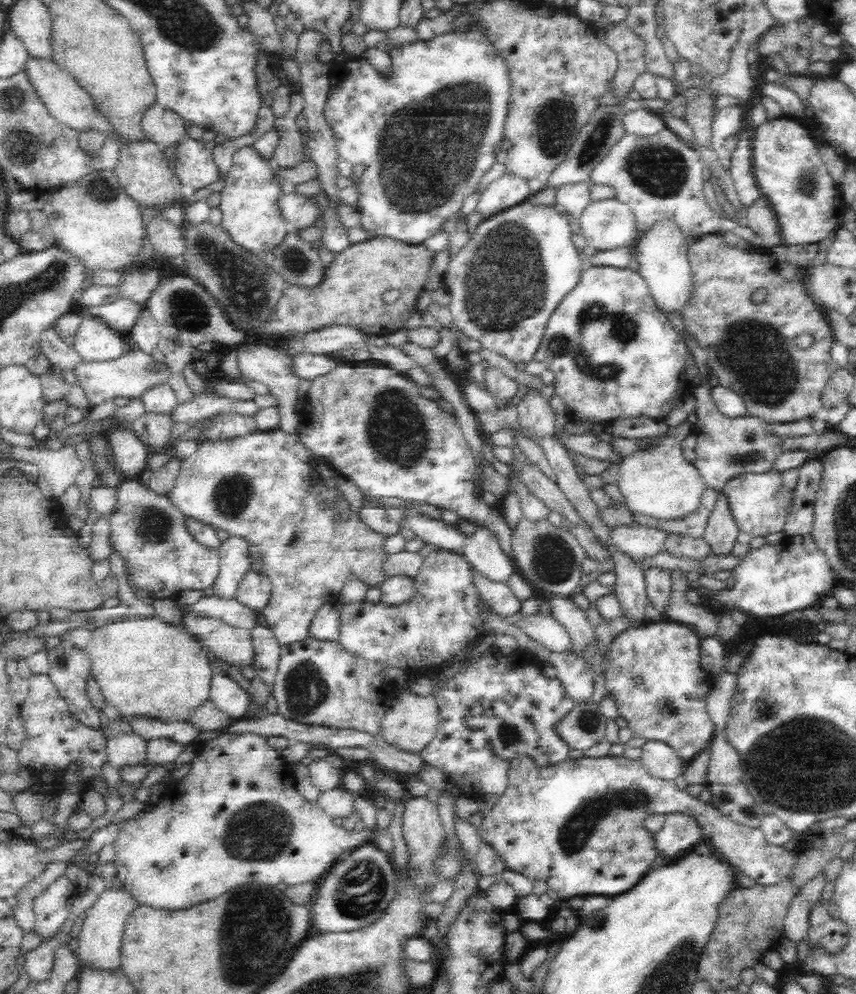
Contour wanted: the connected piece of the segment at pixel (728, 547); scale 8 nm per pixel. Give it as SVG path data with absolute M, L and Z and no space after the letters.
M722 494L708 517L702 539L708 544L710 555L731 556L737 546L738 527L731 518L726 497Z

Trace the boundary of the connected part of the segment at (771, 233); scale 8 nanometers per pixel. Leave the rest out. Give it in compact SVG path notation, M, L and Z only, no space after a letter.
M764 196L747 207L746 220L747 226L761 236L764 248L782 244L776 213Z

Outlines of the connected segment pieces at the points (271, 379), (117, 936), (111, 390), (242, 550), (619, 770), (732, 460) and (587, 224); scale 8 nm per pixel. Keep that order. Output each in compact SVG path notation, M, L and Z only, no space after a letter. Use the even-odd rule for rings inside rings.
M249 333L242 342L236 346L237 366L241 377L262 382L269 390L270 394L278 400L281 424L279 429L288 433L296 433L300 418L298 414L296 387L300 378L291 371L291 357L279 354L275 348L268 347L267 344L258 340L258 335Z
M106 890L94 906L86 911L78 937L78 955L83 968L101 974L121 972L120 948L126 920L138 905L126 890Z
M138 348L123 352L112 360L80 359L71 366L71 372L76 384L85 392L91 408L116 397L136 399L145 388L148 388L148 385L167 380L164 363L157 362L150 354Z
M231 534L224 540L222 547L217 551L220 557L220 572L213 583L216 589L214 594L233 597L237 580L250 568L249 546L251 543L238 534Z
M526 753L515 754L510 760L507 768L507 785L502 794L499 794L498 800L489 807L479 809L478 814L480 814L480 824L475 826L478 835L478 842L480 844L485 844L489 846L491 850L495 852L505 864L505 868L510 872L516 872L518 875L526 876L534 880L534 878L542 878L546 880L547 886L549 888L554 888L558 897L562 900L569 899L574 894L618 894L618 892L626 892L630 890L634 884L637 884L646 872L652 867L656 866L655 854L653 851L653 846L651 846L651 833L642 826L642 819L647 814L658 813L661 815L668 814L685 814L693 819L699 830L700 842L708 844L708 848L711 850L711 855L715 856L719 862L723 862L725 866L734 871L736 874L740 873L744 876L748 876L750 880L754 880L757 884L764 885L774 884L778 880L782 880L794 859L796 858L796 853L793 851L787 851L782 846L774 846L766 842L764 834L759 827L751 827L750 825L740 824L732 820L729 816L722 814L710 801L700 801L700 799L688 794L686 789L679 789L674 781L670 780L656 780L652 778L642 766L639 765L637 760L630 760L623 757L622 754L618 756L580 756L579 758L572 759L568 757L566 760L558 761L556 764L542 765L536 763L534 757Z
M698 386L696 397L700 398L698 414L700 420L695 424L694 436L696 436L695 458L693 466L698 470L701 480L707 486L714 486L721 490L734 476L744 472L770 472L772 460L782 452L777 437L766 433L764 421L754 416L729 418L714 406L708 398L706 388Z
M614 198L591 202L578 222L588 250L630 247L639 233L630 208Z

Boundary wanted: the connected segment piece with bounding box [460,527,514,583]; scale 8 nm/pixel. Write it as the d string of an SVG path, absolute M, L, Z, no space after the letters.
M480 527L472 536L465 536L460 554L492 582L508 582L508 578L514 572L498 541L485 528Z

